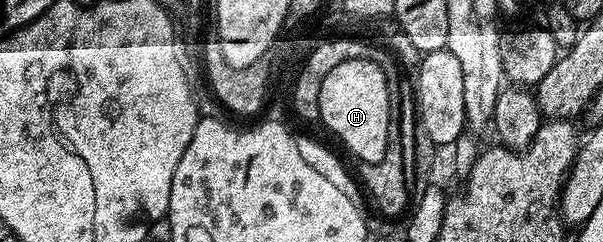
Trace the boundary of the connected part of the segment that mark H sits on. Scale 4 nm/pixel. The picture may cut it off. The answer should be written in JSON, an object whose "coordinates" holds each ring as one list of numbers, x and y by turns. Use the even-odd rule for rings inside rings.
{"coordinates":[[344,60,323,78,323,86,319,90,320,123,326,124,339,139,345,143,345,148,353,156,358,156,365,166,379,162,387,150,387,134,389,133,389,117,391,105,389,102,389,81,385,72,375,62,370,60]]}

